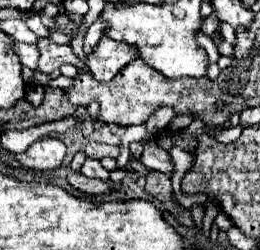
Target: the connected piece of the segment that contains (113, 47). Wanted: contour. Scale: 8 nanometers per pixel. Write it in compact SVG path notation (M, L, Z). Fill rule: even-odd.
M100 40L94 54L88 56L88 68L96 80L110 82L126 64L138 58L138 48L118 40Z

